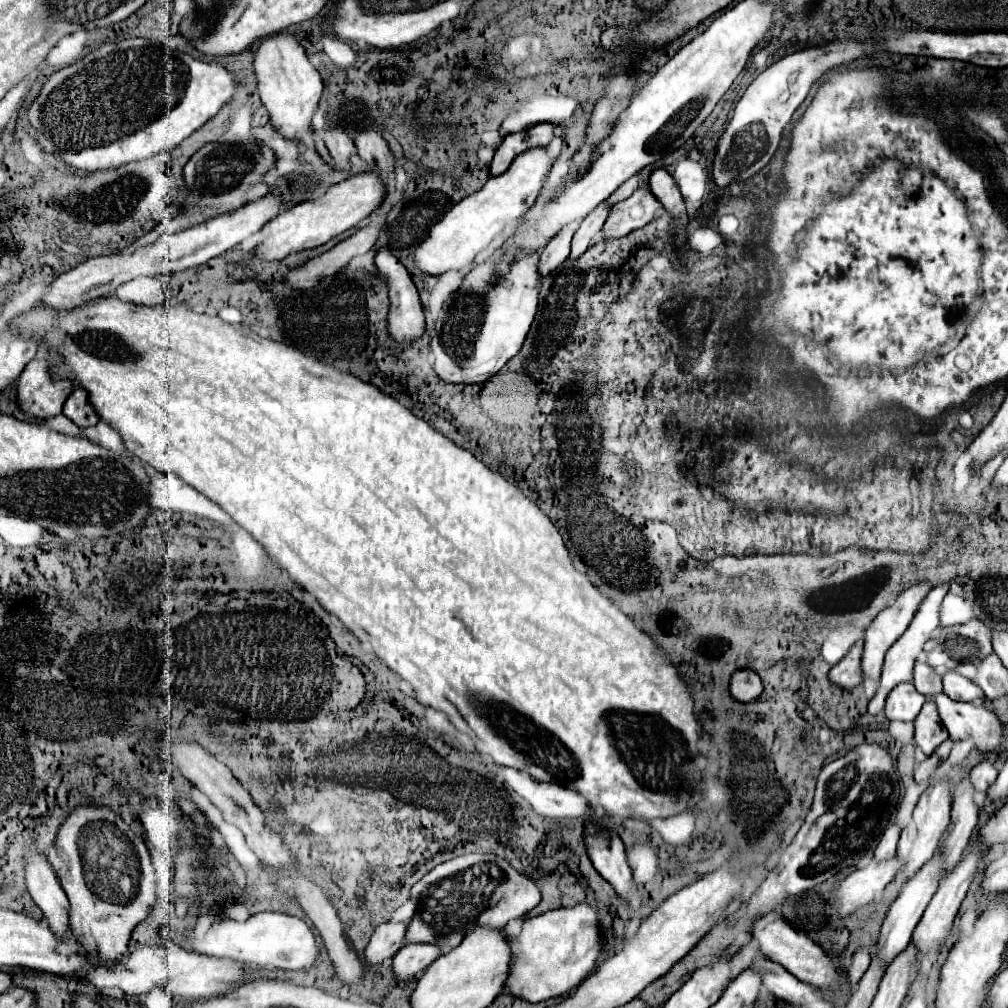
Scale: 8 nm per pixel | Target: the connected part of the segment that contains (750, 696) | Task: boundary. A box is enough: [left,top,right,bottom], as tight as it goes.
[728,670,762,702]

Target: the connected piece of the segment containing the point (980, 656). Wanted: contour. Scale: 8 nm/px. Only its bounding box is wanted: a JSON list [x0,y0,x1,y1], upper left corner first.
[940,620,992,662]

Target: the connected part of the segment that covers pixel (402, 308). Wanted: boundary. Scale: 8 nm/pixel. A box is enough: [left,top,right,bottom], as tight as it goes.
[374,248,424,342]

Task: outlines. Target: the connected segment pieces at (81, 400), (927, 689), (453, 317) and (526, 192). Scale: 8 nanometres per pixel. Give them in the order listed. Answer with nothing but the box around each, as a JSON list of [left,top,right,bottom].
[[64,388,98,428],[914,662,942,700],[430,228,574,384],[414,148,554,276]]

